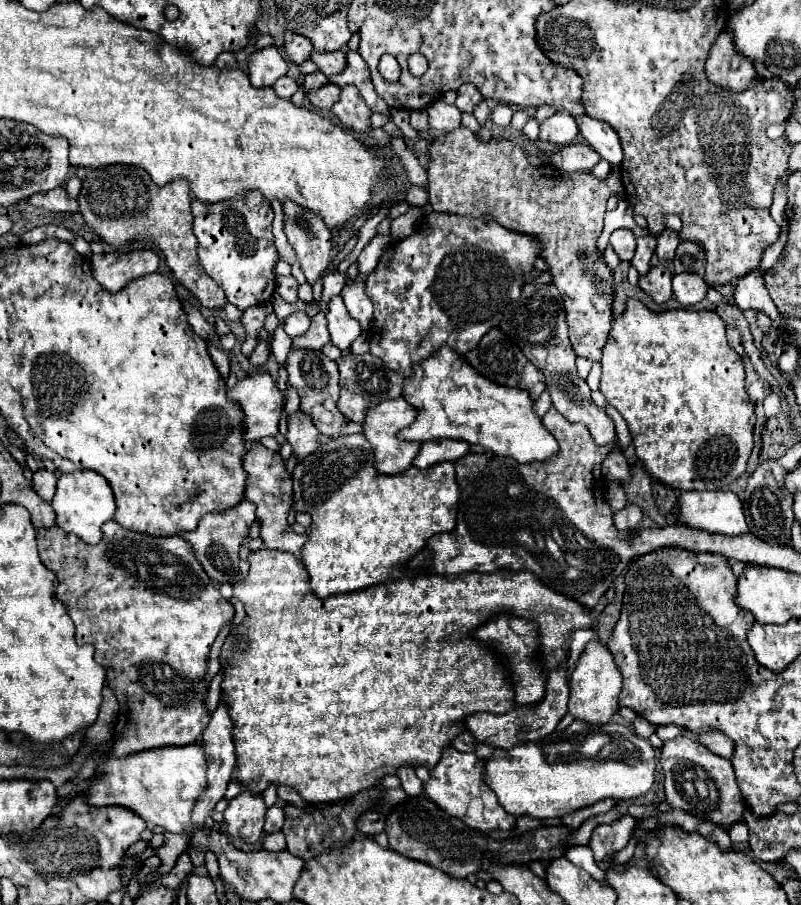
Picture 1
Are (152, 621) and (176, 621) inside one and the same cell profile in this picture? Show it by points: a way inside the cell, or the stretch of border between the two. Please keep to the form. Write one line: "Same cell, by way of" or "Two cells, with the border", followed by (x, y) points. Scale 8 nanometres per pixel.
Same cell, by way of (161, 614)

